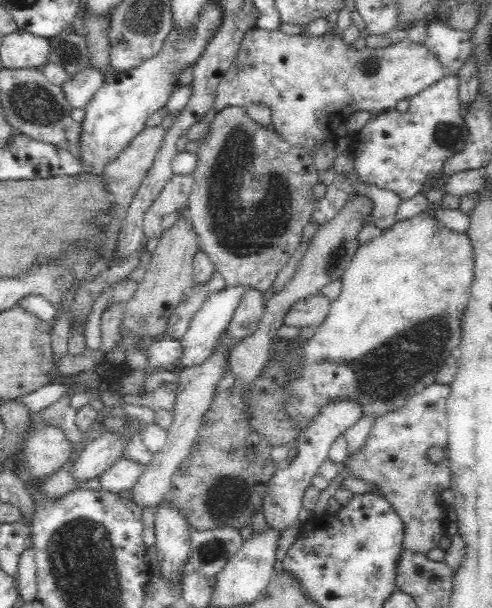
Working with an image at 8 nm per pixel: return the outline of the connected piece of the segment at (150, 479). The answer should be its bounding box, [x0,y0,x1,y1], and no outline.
[132,328,236,507]

